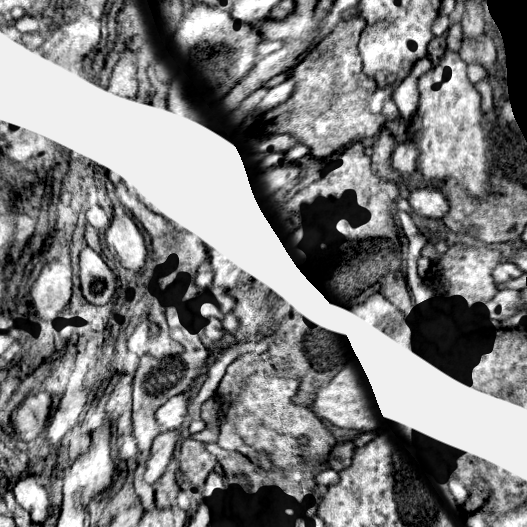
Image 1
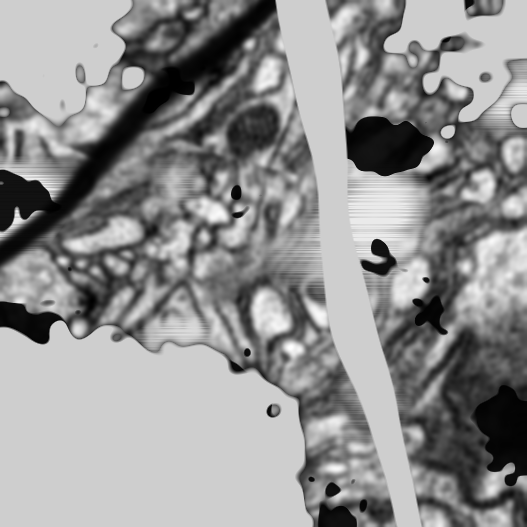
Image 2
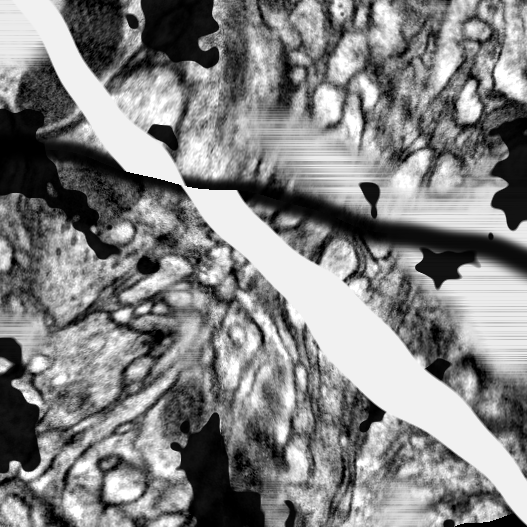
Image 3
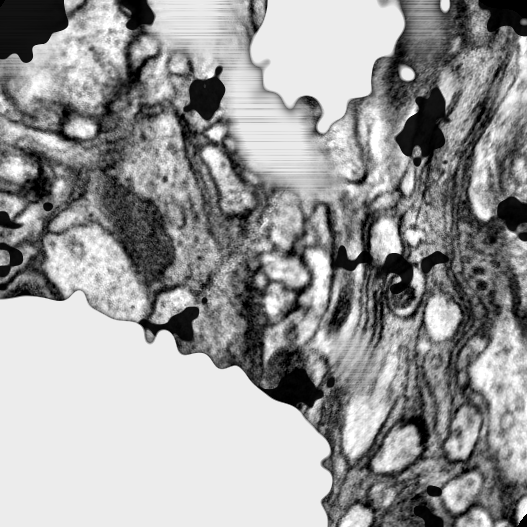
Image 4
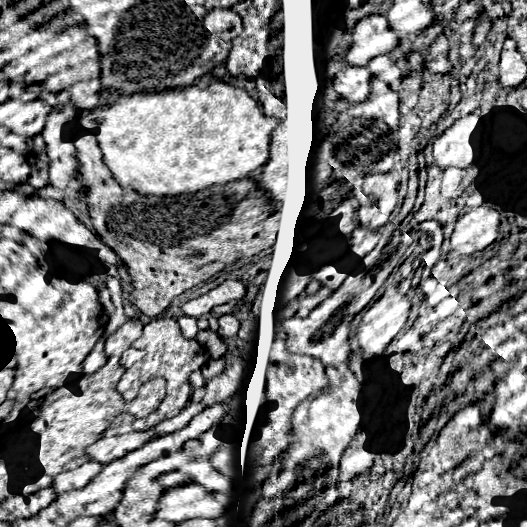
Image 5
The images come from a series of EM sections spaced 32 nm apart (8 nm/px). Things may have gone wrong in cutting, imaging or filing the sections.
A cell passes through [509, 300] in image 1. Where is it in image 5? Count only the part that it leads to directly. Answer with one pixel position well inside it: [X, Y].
[29, 118]

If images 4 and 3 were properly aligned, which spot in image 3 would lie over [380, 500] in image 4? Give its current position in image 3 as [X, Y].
[469, 134]

